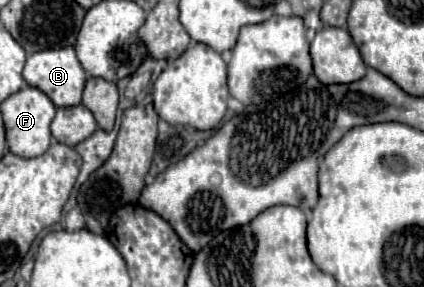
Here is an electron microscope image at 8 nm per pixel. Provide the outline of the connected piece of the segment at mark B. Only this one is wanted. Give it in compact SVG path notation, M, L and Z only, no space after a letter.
M73 47L47 49L33 53L23 69L23 77L31 87L41 89L57 107L73 107L81 103L81 93L85 87L85 71L75 55Z

